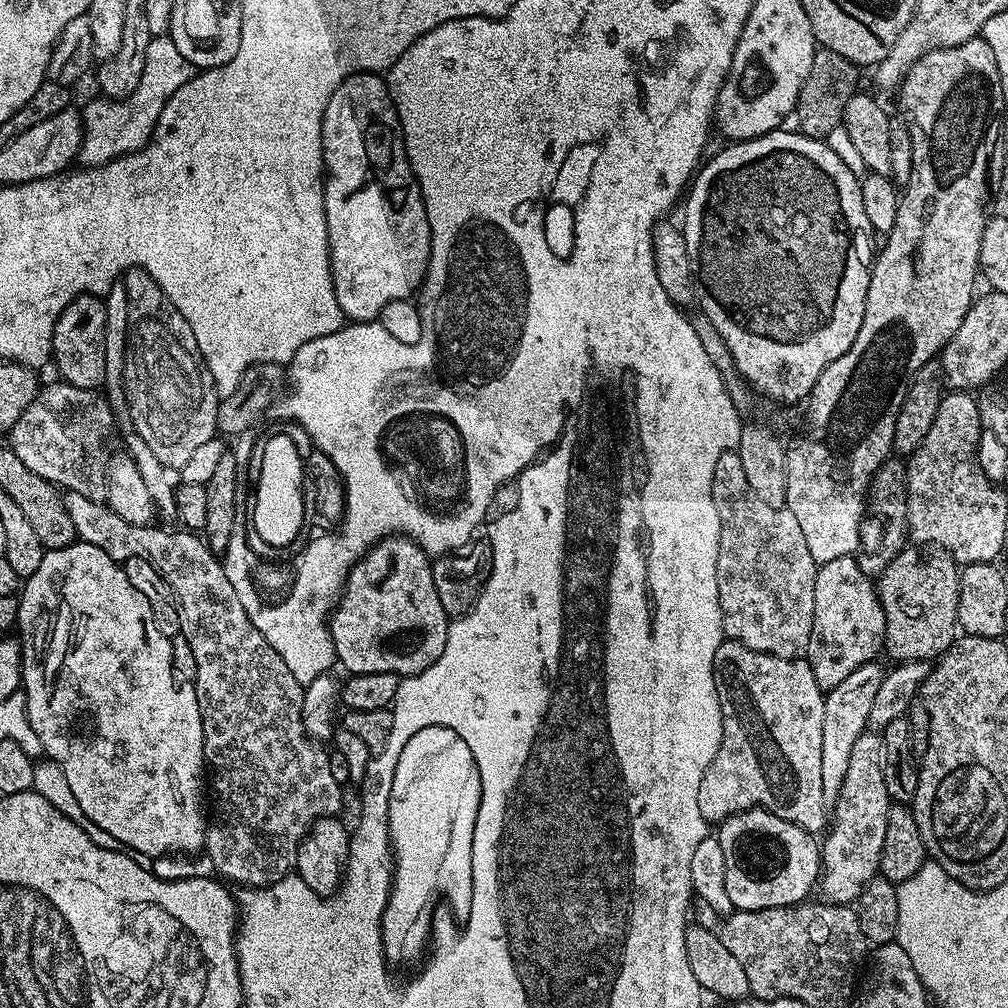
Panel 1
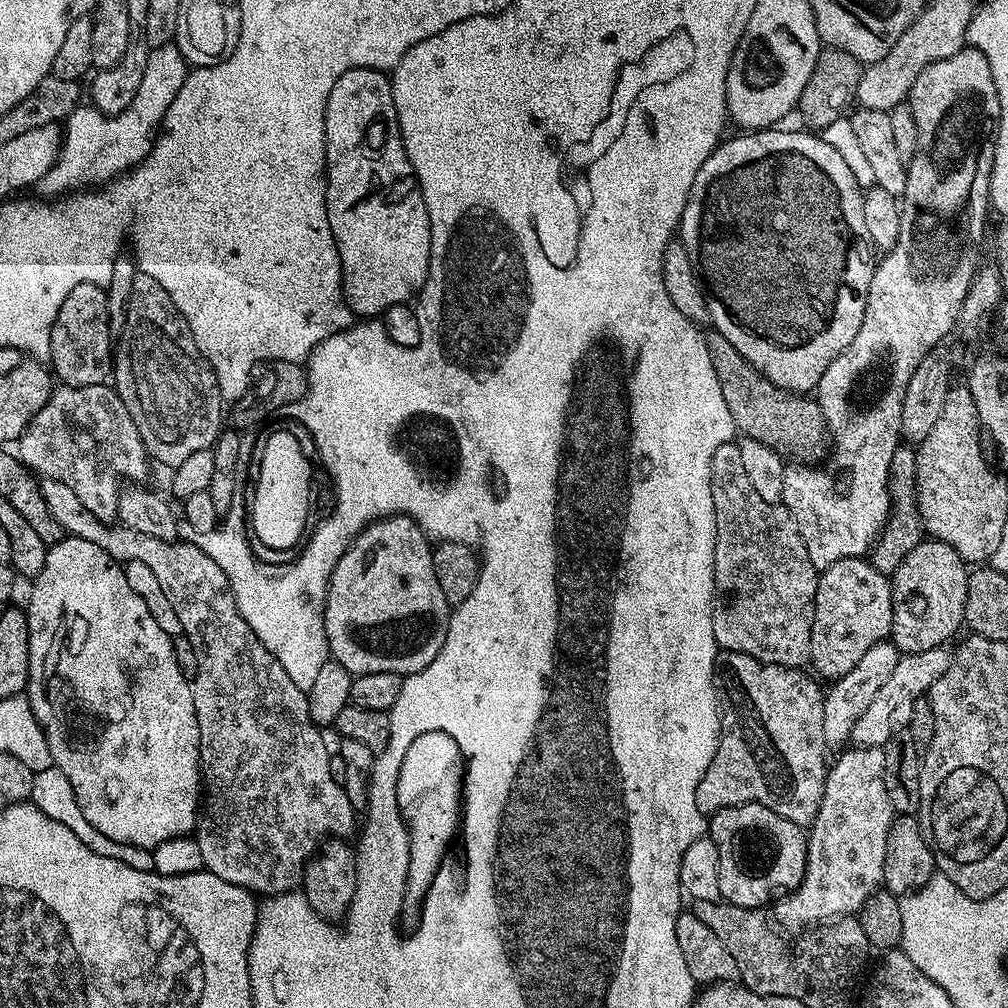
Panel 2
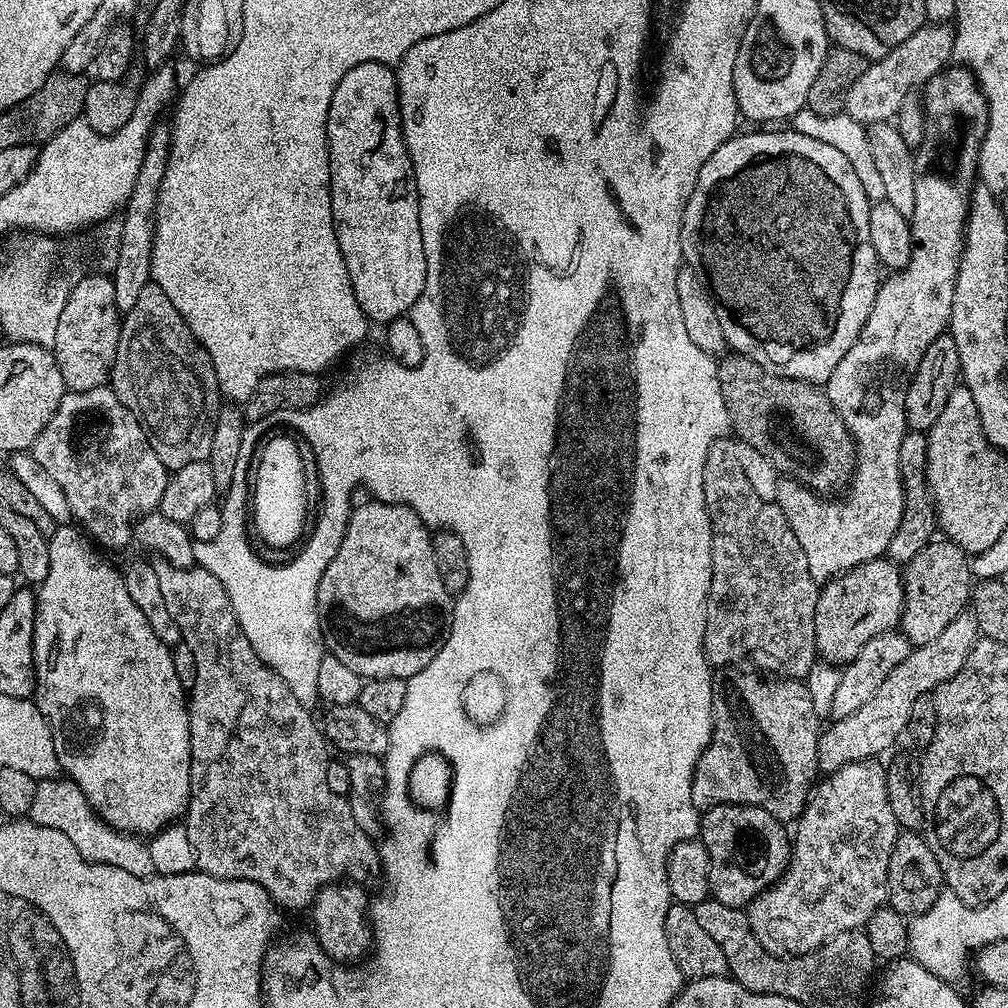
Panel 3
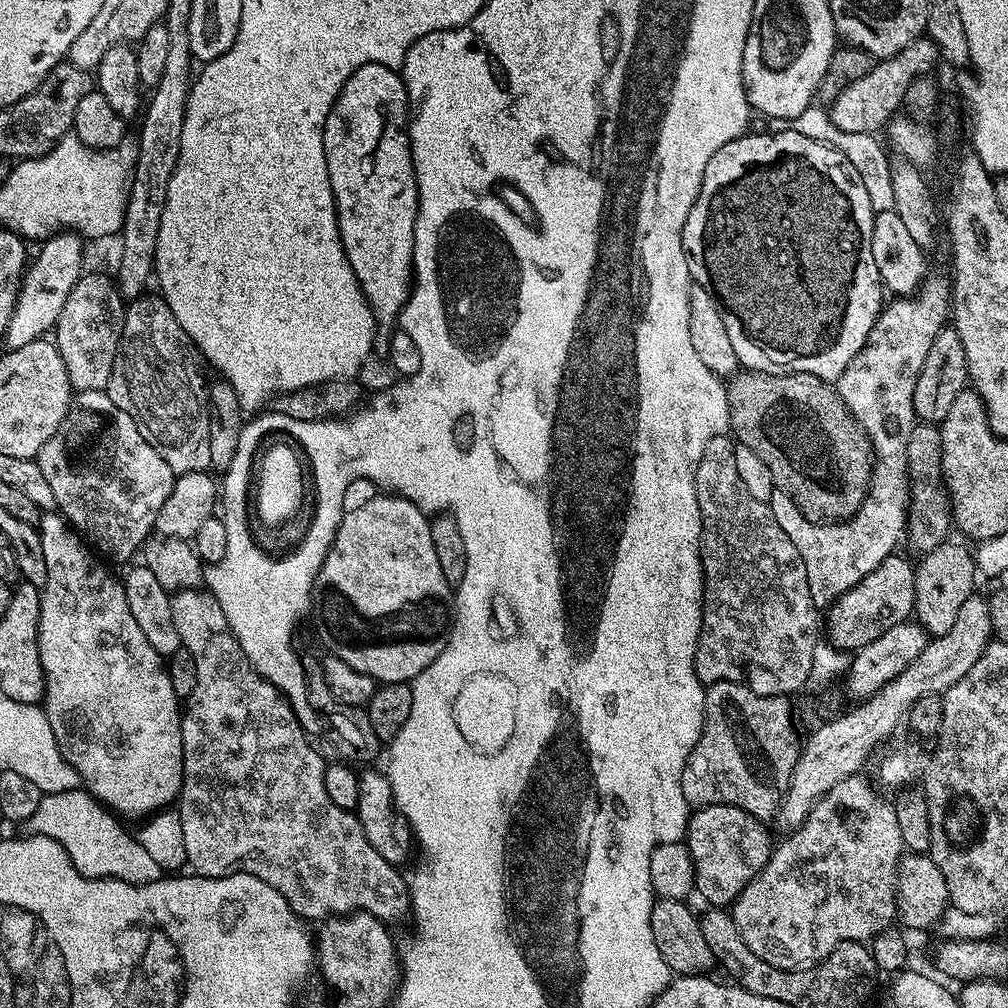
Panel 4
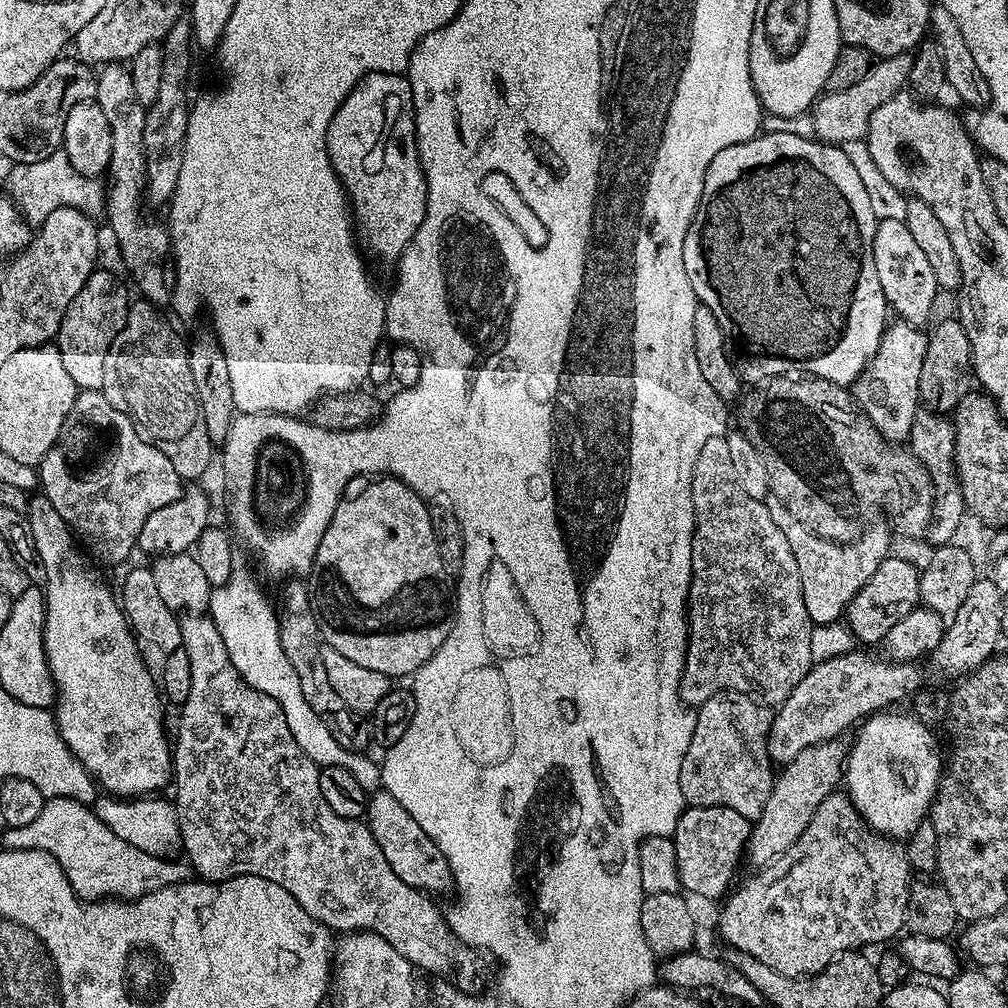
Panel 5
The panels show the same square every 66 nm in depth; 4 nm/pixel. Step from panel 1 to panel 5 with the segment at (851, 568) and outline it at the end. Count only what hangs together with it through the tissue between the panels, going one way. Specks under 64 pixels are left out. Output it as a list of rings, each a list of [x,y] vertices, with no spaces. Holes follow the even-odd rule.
[[[892,554],[882,562],[882,566],[878,566],[878,570],[874,570],[874,574],[862,586],[862,590],[854,594],[854,598],[848,604],[846,625],[861,645],[879,645],[884,636],[890,634],[891,628],[920,604],[920,573],[919,567],[915,568],[910,561]]]

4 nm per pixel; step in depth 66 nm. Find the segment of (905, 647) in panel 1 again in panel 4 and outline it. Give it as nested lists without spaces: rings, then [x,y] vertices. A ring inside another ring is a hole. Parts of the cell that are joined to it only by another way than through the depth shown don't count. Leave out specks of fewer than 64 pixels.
[[[945,542],[934,550],[923,553],[915,565],[914,619],[928,629],[929,637],[946,634],[958,619],[958,610],[974,594],[972,583],[978,580],[976,562],[971,551],[960,544]]]

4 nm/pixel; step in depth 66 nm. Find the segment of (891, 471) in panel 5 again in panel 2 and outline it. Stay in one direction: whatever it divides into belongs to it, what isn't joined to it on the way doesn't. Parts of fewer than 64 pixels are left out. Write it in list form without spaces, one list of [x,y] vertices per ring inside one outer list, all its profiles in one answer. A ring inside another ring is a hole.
[[[708,330],[702,337],[708,347],[710,362],[714,362],[714,374],[718,374],[718,386],[722,386],[722,398],[726,398],[726,410],[730,410],[730,418],[734,418],[737,433],[741,437],[749,436],[762,442],[762,446],[770,446],[770,450],[784,457],[785,461],[819,465],[823,461],[820,459],[829,455],[830,441],[822,410],[815,399],[808,394],[787,392],[784,388],[774,386],[774,382],[770,382],[759,370],[750,366],[750,362],[746,362],[746,358],[742,358],[742,354],[738,354],[738,350],[734,350],[734,346],[730,346],[730,342],[726,342],[726,338],[722,338],[720,332]]]

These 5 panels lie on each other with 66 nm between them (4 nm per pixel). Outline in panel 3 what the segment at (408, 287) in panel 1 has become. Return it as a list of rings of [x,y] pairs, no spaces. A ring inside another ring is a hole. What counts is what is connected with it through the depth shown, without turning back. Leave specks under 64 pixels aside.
[[[362,62],[354,66],[354,70],[346,70],[346,74],[342,74],[342,82],[338,82],[334,98],[330,98],[328,153],[334,230],[350,274],[350,286],[354,286],[354,298],[358,298],[358,306],[362,306],[372,322],[387,322],[399,316],[408,316],[426,286],[426,250],[422,250],[420,207],[412,160],[408,157],[404,131],[400,128],[396,73],[389,65]]]

